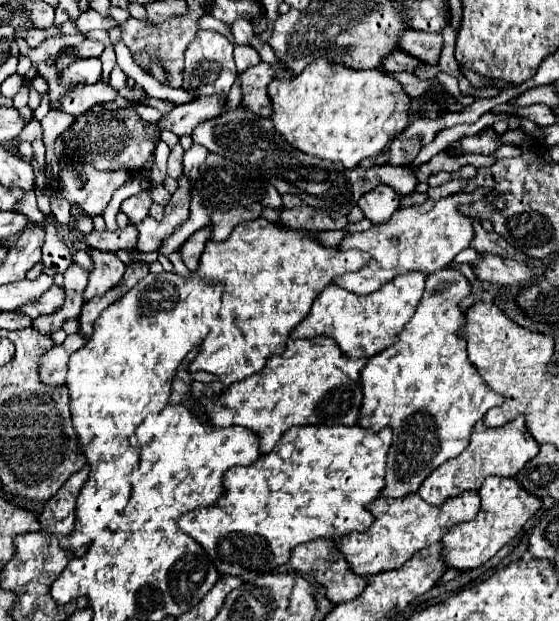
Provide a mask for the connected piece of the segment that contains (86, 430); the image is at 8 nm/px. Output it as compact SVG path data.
M173 273L147 275L131 291L127 291L119 301L107 307L93 325L93 335L87 345L75 351L69 359L67 389L71 397L71 421L75 425L77 441L81 453L89 465L89 479L81 487L75 509L75 529L69 537L63 537L59 545L63 549L79 549L89 545L109 523L109 519L121 513L129 501L131 493L131 473L139 465L139 447L135 439L135 429L153 413L159 413L171 395L171 383L177 375L177 367L183 357L199 345L207 331L209 319L215 319L221 303L221 285L205 283L193 273L191 279L181 279Z

